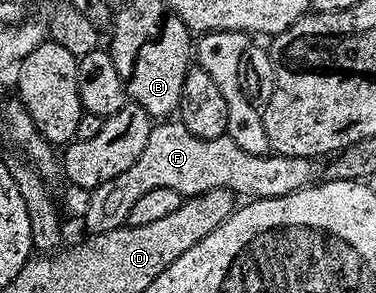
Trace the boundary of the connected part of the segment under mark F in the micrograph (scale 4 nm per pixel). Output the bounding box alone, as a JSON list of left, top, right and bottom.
[84,122,321,236]

